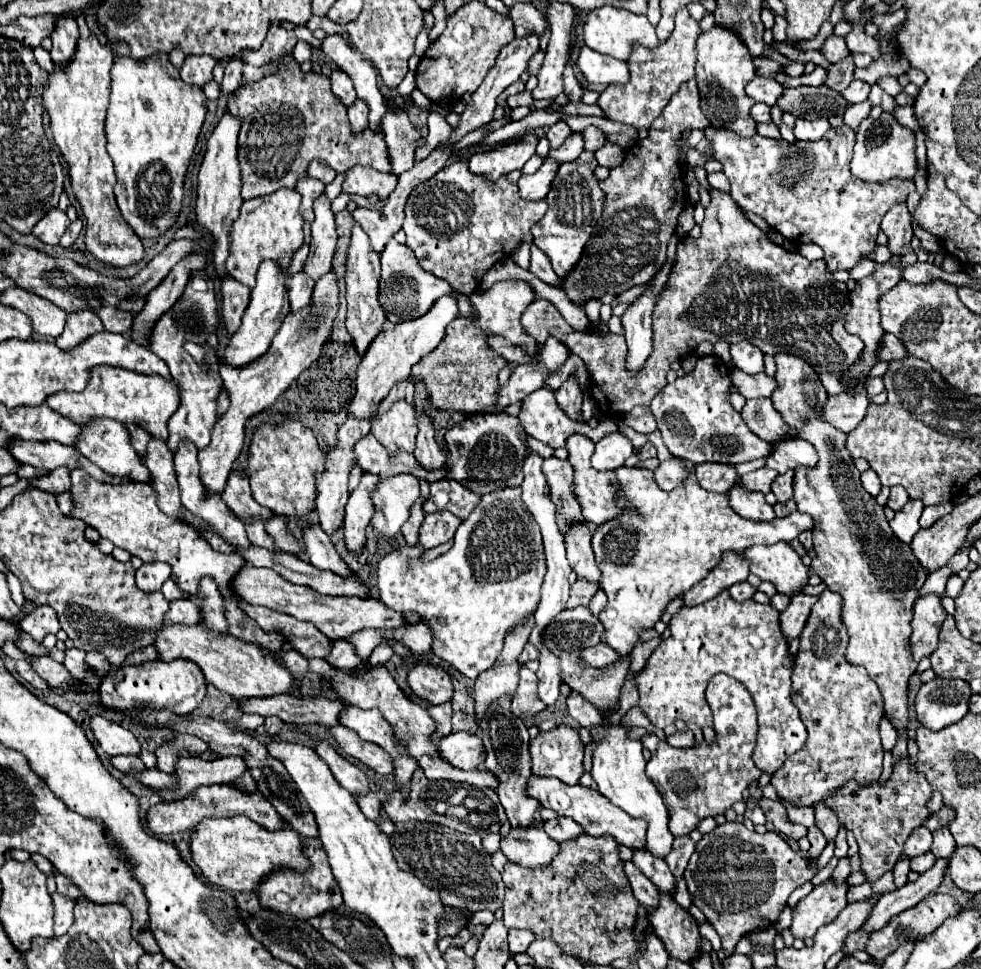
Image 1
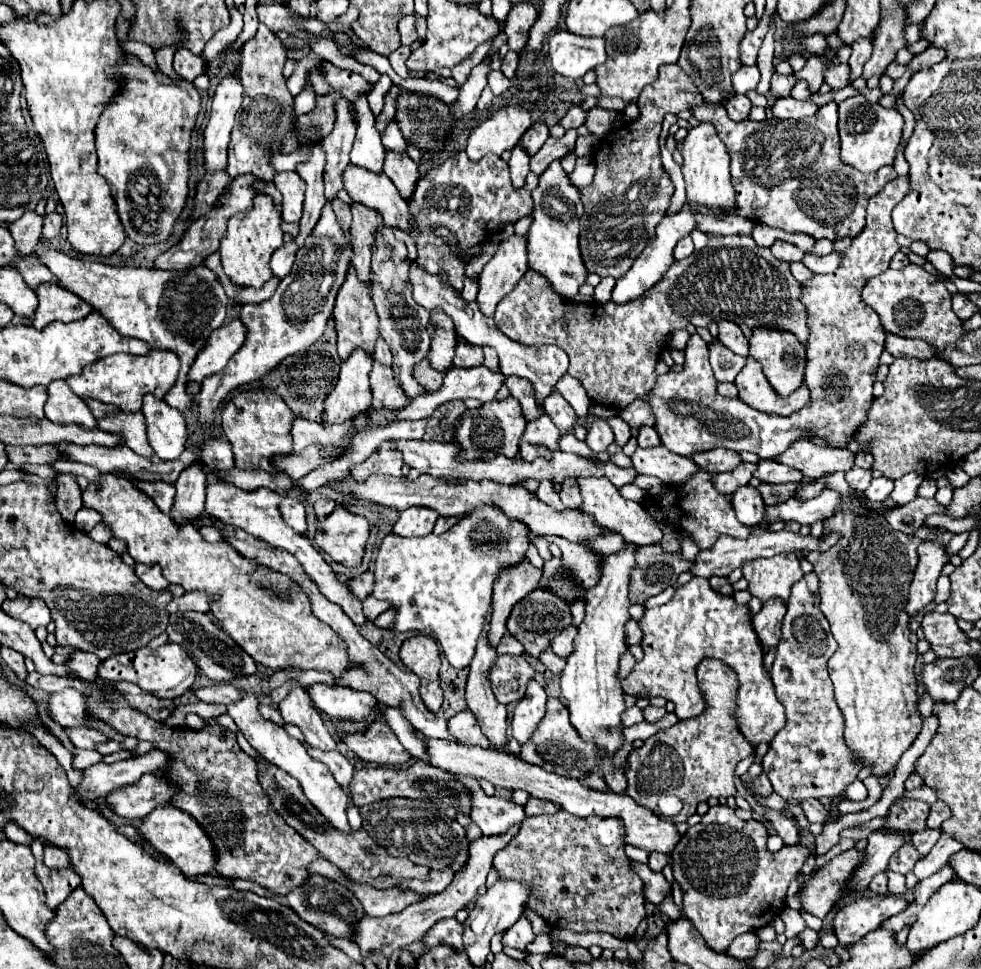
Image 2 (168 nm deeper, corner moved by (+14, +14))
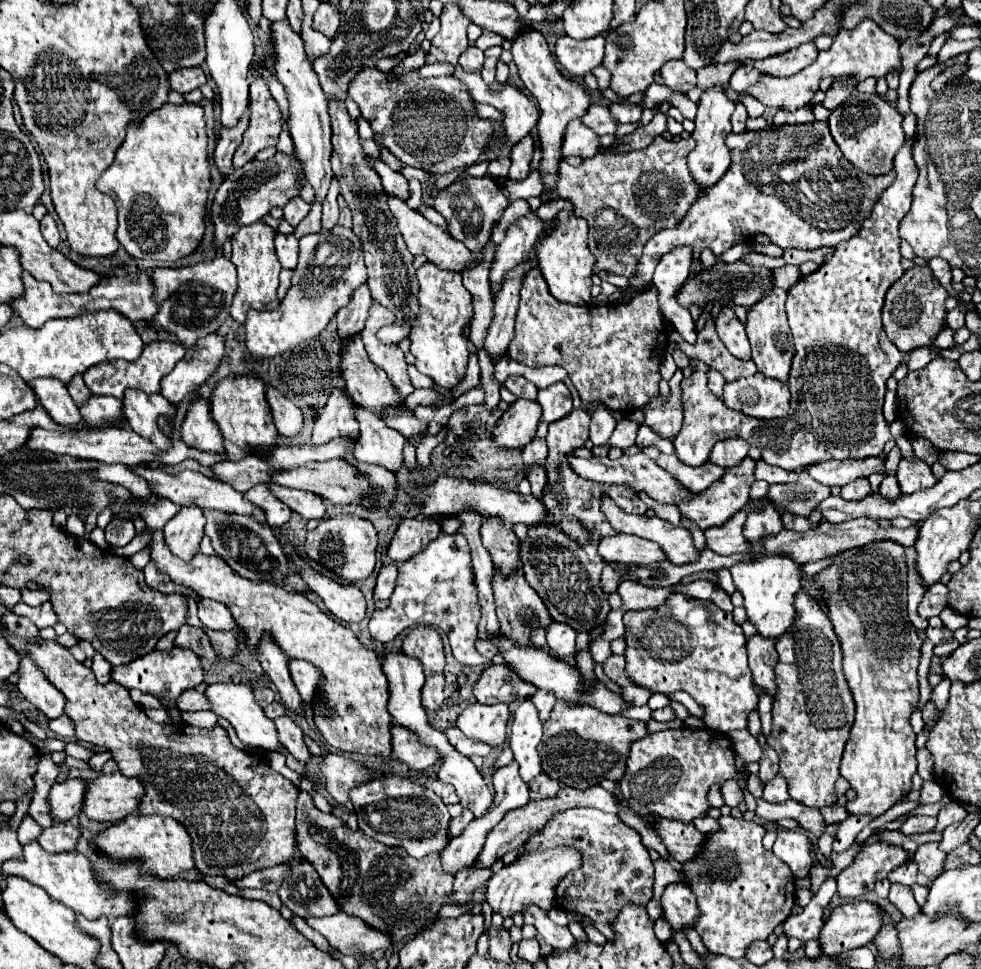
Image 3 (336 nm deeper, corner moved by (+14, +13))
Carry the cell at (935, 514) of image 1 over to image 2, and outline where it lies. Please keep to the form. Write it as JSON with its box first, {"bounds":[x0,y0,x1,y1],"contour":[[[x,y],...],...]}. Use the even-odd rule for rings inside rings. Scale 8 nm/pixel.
{"bounds":[918,477,938,497],"contour":[[[926,477],[926,479],[922,481],[920,489],[918,489],[918,497],[934,497],[934,495],[936,495],[936,491],[938,491],[936,481],[934,481],[934,479],[930,479],[930,477]]]}

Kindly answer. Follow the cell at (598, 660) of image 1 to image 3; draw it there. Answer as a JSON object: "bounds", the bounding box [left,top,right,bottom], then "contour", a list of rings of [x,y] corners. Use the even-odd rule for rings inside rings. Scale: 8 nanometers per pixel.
{"bounds":[546,622,576,660],"contour":[[[554,622],[554,626],[550,626],[550,628],[546,630],[548,646],[550,646],[552,654],[558,656],[560,660],[566,658],[566,656],[572,656],[572,654],[576,652],[574,638],[576,638],[576,632],[574,632],[574,628],[568,626],[568,624],[558,624],[558,622]]]}

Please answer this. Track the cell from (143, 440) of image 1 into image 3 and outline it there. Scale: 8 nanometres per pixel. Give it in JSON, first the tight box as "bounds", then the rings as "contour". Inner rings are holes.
{"bounds":[68,376,92,406],"contour":[[[82,376],[72,378],[72,382],[68,382],[68,390],[70,390],[72,400],[74,400],[78,406],[84,406],[84,404],[90,400],[90,396],[92,396],[92,392],[84,386]]]}

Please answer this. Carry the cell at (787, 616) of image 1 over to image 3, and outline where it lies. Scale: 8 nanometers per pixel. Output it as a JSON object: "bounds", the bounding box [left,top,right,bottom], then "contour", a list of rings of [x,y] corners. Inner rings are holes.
{"bounds":[746,632,776,696],"contour":[[[758,632],[750,636],[746,648],[748,648],[748,658],[750,658],[750,670],[754,676],[754,682],[758,688],[768,690],[774,696],[774,666],[776,666],[776,638],[764,638]]]}

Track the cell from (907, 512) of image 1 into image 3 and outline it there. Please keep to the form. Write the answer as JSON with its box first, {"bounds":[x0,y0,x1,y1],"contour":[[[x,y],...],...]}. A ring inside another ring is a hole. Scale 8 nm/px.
{"bounds":[896,460,938,494],"contour":[[[900,460],[898,470],[896,470],[896,478],[900,482],[902,494],[914,494],[914,492],[930,488],[930,486],[934,486],[938,482],[934,478],[930,466],[926,462],[922,462],[922,460],[914,460],[914,462]]]}

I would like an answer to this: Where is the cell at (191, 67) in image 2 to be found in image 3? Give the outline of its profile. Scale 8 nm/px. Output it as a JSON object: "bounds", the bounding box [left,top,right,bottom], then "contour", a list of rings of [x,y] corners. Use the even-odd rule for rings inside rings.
{"bounds":[170,68,206,94],"contour":[[[184,68],[184,70],[174,70],[170,74],[170,86],[184,94],[184,92],[190,92],[202,84],[206,84],[206,74],[202,68]]]}

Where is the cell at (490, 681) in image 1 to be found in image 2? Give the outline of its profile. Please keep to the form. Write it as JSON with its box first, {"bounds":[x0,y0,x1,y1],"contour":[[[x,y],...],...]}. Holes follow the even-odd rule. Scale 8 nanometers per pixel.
{"bounds":[490,561,542,645],"contour":[[[522,561],[512,569],[504,569],[500,577],[496,577],[494,585],[494,611],[490,623],[490,643],[498,645],[500,637],[506,633],[506,619],[512,607],[524,599],[528,593],[538,589],[542,571],[536,569],[530,561]]]}

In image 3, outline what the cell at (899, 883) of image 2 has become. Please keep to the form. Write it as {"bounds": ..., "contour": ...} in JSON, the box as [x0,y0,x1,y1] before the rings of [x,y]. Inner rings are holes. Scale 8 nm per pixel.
{"bounds":[890,884,920,918],"contour":[[[892,884],[890,888],[890,902],[896,904],[896,908],[906,916],[906,918],[914,918],[920,914],[920,906],[914,900],[914,894],[908,886],[900,886],[900,884]]]}

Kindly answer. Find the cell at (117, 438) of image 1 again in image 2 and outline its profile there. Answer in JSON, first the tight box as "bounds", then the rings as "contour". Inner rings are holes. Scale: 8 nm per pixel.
{"bounds":[44,381,96,429],"contour":[[[52,381],[52,385],[48,385],[48,401],[44,413],[52,423],[74,423],[88,429],[96,427],[94,415],[90,413],[86,403],[76,397],[76,393],[72,393],[66,381]]]}

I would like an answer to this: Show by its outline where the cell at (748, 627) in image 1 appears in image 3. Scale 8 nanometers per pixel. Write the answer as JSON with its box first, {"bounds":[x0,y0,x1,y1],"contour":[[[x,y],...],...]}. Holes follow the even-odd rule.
{"bounds":[624,594,758,734],"contour":[[[672,594],[668,602],[664,602],[664,606],[656,610],[628,610],[624,614],[624,624],[626,624],[626,644],[628,644],[626,676],[636,686],[646,688],[650,692],[660,692],[664,696],[670,696],[678,690],[688,692],[704,710],[702,722],[710,730],[728,734],[732,730],[748,728],[748,716],[758,708],[758,692],[748,666],[746,638],[742,626],[734,622],[732,612],[724,612],[708,600],[688,598],[684,594]]]}

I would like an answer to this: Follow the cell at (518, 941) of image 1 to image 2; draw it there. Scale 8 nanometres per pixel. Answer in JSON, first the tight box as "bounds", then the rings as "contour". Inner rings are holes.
{"bounds":[502,917,534,951],"contour":[[[520,917],[504,935],[502,943],[508,945],[508,947],[514,947],[514,949],[520,949],[520,951],[526,951],[526,945],[534,941],[534,931],[532,931],[532,925],[528,923],[528,919]]]}

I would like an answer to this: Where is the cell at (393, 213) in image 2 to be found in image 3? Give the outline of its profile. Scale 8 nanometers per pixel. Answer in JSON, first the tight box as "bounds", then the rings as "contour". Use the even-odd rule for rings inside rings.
{"bounds":[384,194,480,272],"contour":[[[384,194],[386,196],[386,202],[388,202],[388,208],[390,212],[394,214],[396,222],[398,222],[398,228],[402,230],[402,236],[406,240],[406,246],[408,250],[418,256],[418,254],[424,254],[428,258],[428,262],[436,264],[438,268],[444,268],[444,270],[454,270],[454,272],[462,272],[464,268],[468,266],[474,266],[478,260],[480,260],[480,254],[478,252],[470,252],[462,242],[456,242],[448,232],[440,230],[436,224],[428,222],[420,212],[408,208],[408,204],[392,194]]]}

